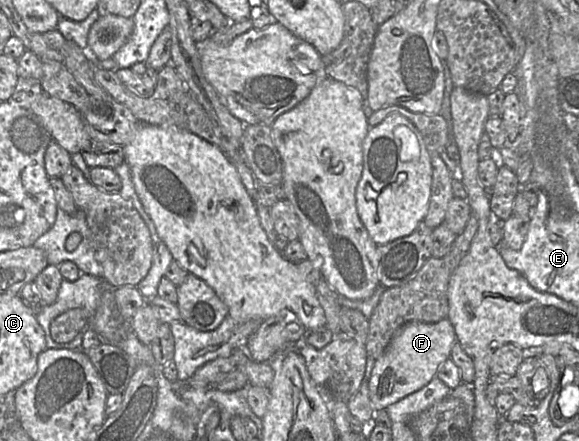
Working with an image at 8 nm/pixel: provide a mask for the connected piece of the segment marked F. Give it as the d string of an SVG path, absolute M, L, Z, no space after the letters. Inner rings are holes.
M447 318L436 323L410 321L399 327L376 359L368 381L373 413L426 386L437 375L439 367L451 358L456 341L454 328Z

